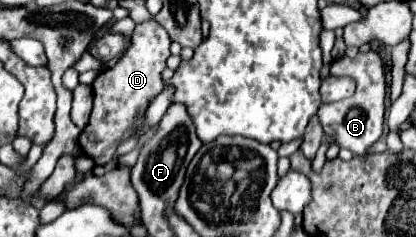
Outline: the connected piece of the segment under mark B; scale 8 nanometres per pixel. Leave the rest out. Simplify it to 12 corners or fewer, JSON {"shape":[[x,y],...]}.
{"shape":[[376,51],[340,57],[332,75],[356,93],[318,119],[338,147],[366,157],[384,129],[386,79]]}

